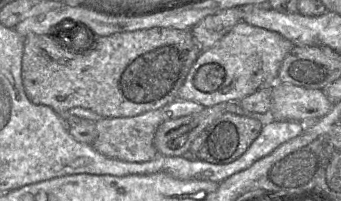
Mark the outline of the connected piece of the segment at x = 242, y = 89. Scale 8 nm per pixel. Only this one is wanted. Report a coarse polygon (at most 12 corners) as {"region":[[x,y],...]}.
{"region":[[240,21],[200,53],[176,99],[240,102],[294,46]]}

